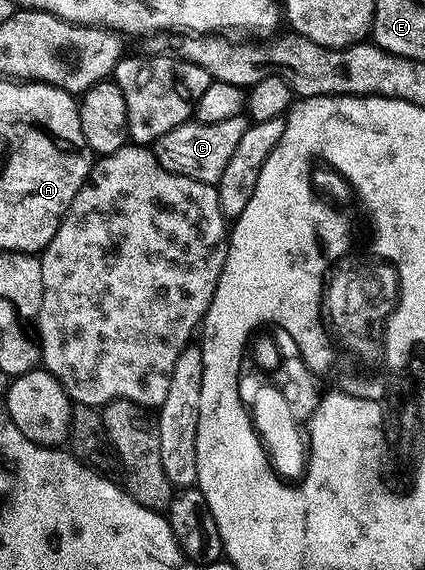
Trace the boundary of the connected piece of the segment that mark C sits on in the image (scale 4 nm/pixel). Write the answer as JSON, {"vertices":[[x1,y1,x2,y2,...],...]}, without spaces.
{"vertices":[[245,114,236,117,228,117,228,121,216,121,215,123,199,123,187,121,164,133,152,145,152,152,158,164,177,175,192,177,201,183,217,184,228,161,232,158,232,152,236,145,240,145,240,137,244,137,248,120]]}

